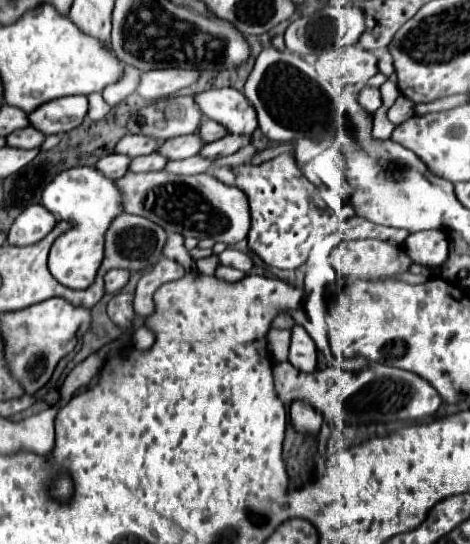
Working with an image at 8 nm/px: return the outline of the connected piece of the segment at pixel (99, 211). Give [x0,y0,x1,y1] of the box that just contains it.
[42,167,122,289]

